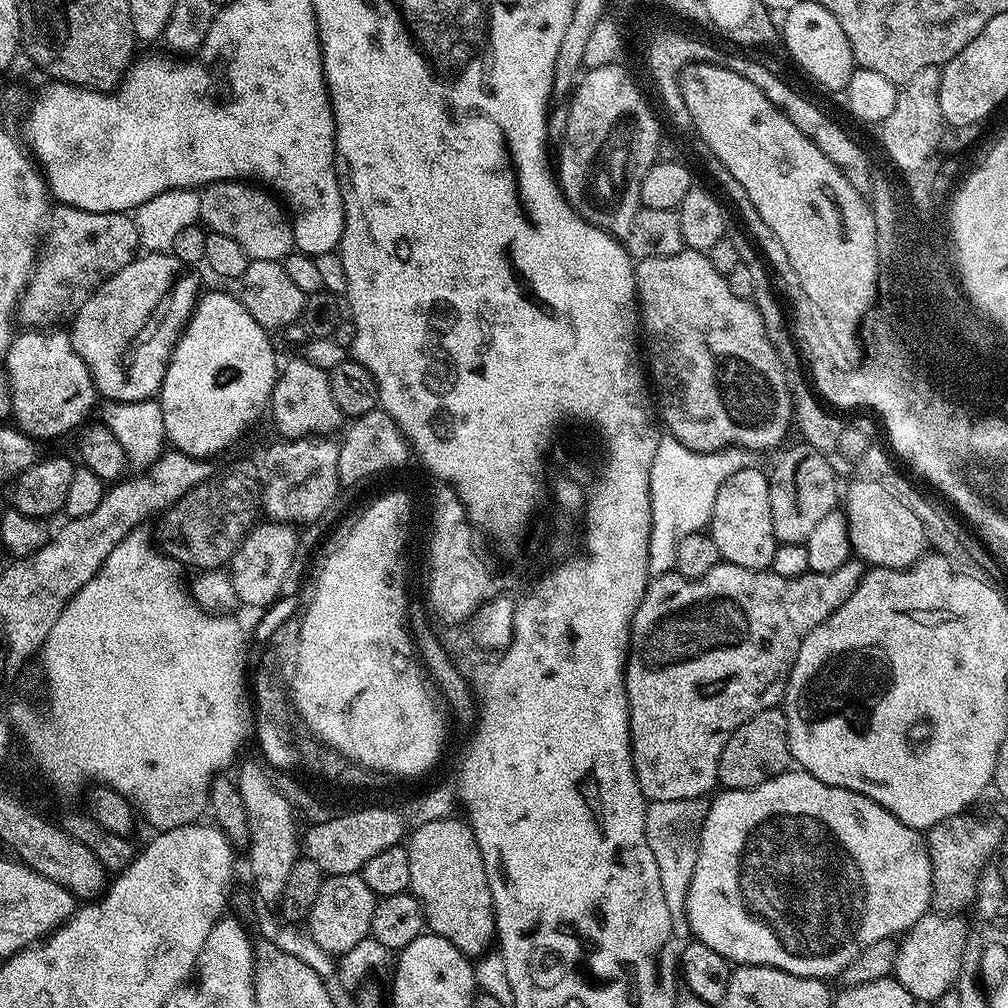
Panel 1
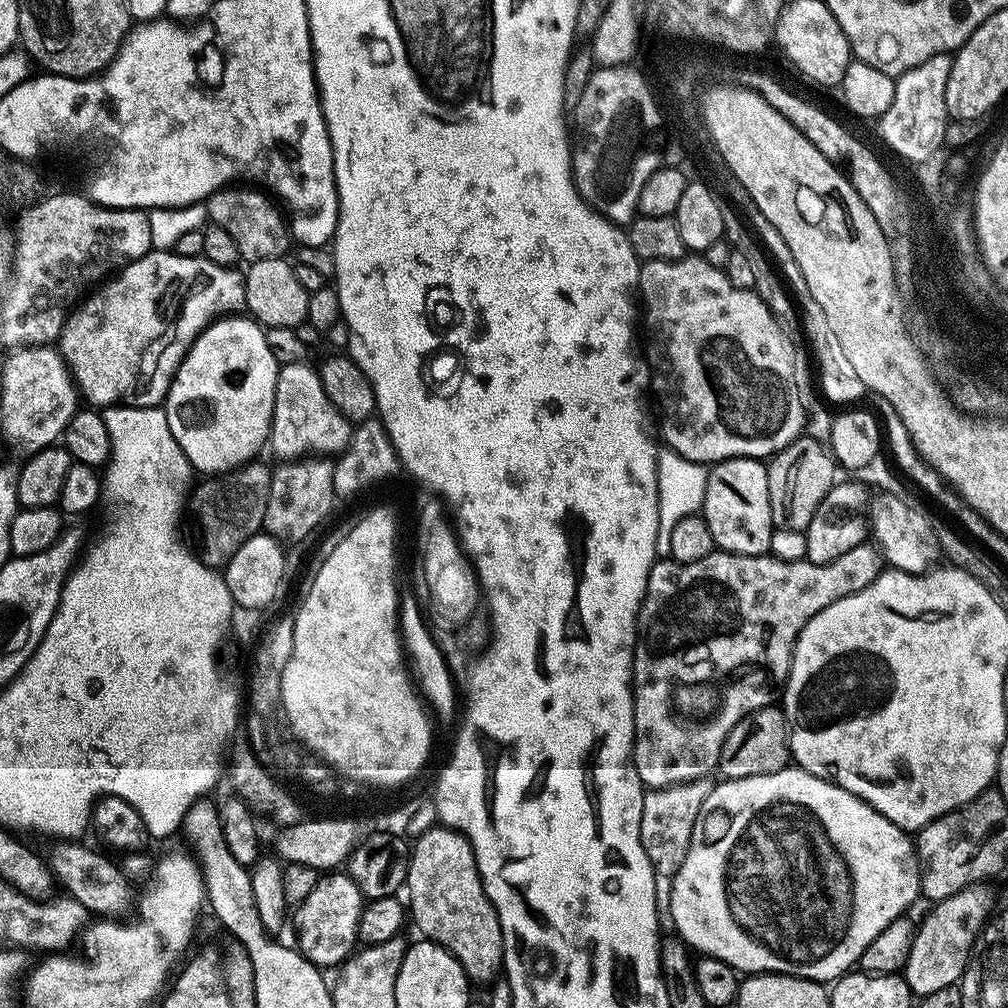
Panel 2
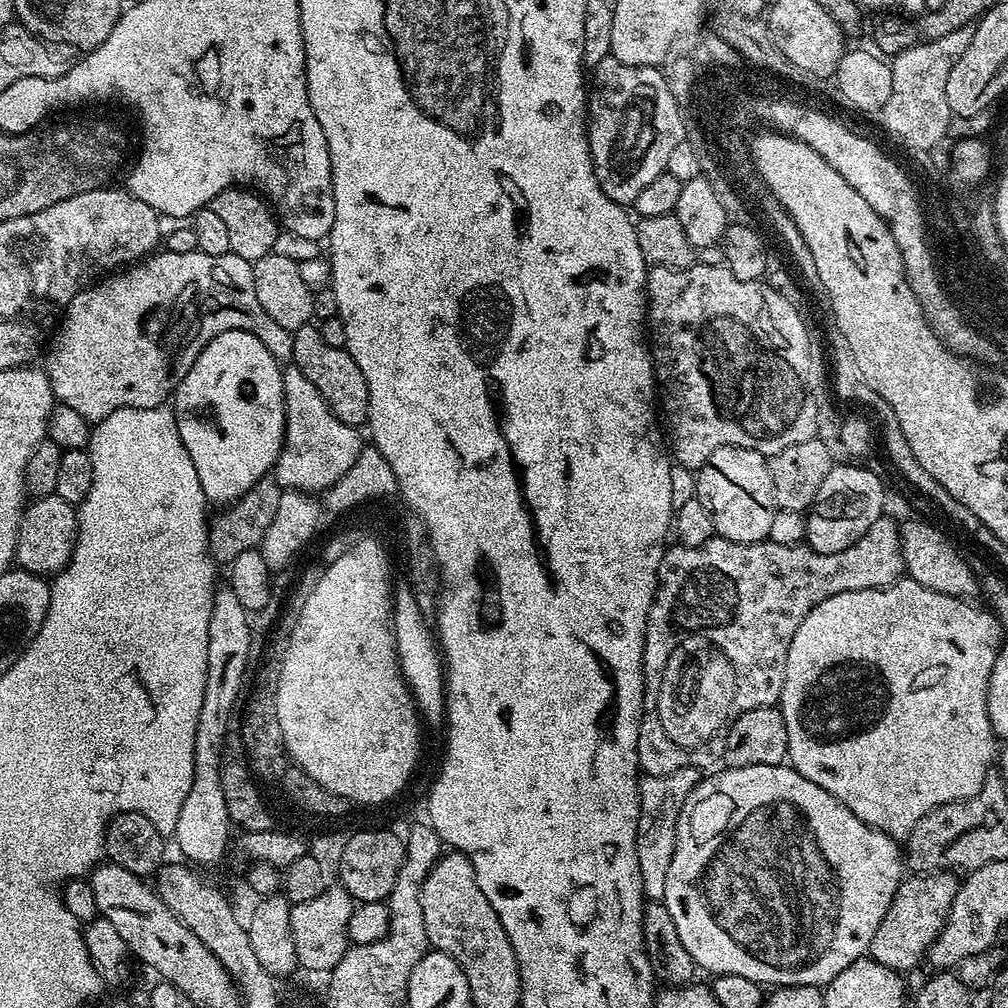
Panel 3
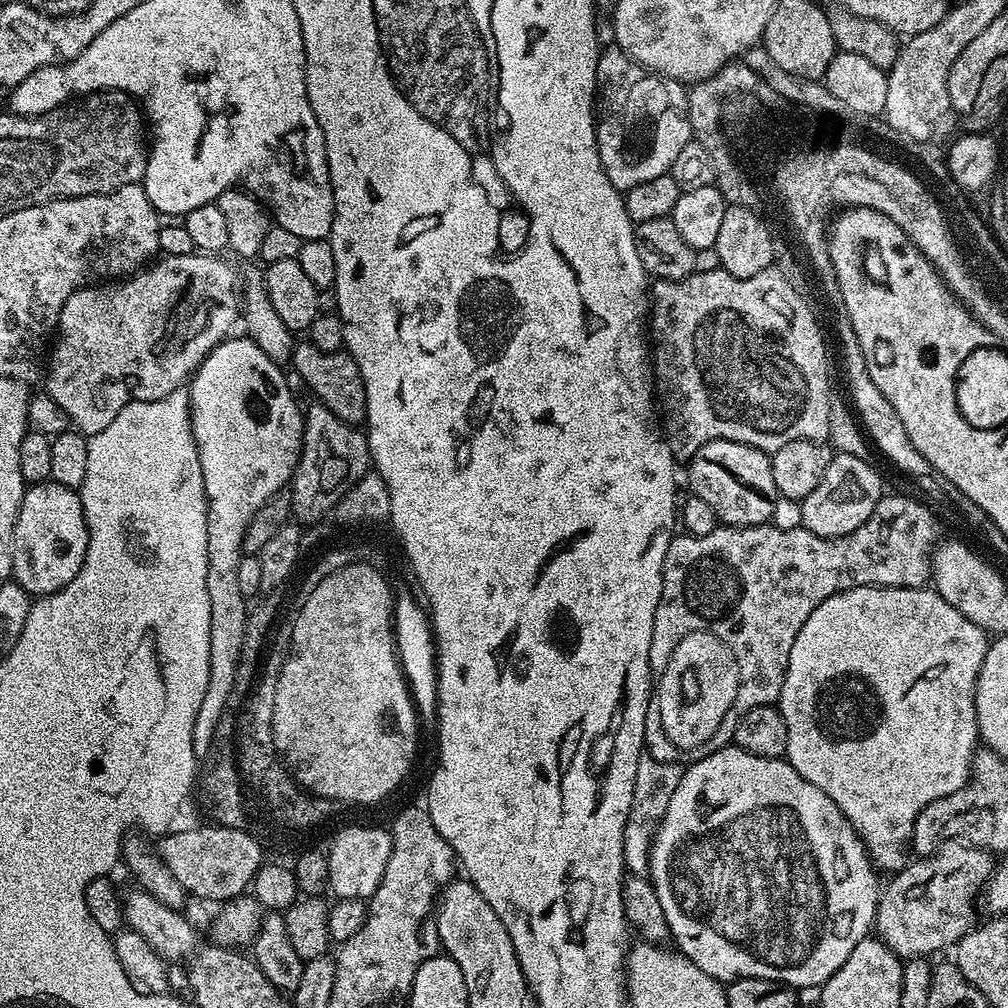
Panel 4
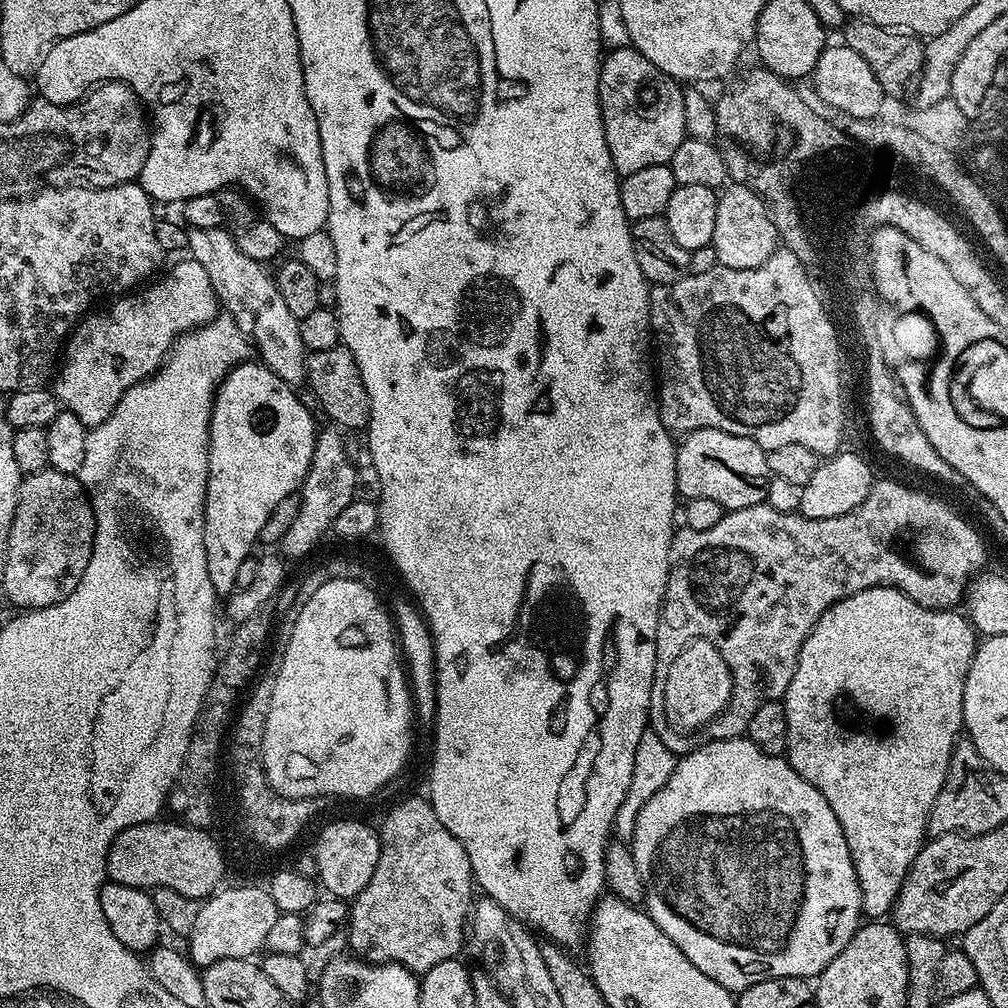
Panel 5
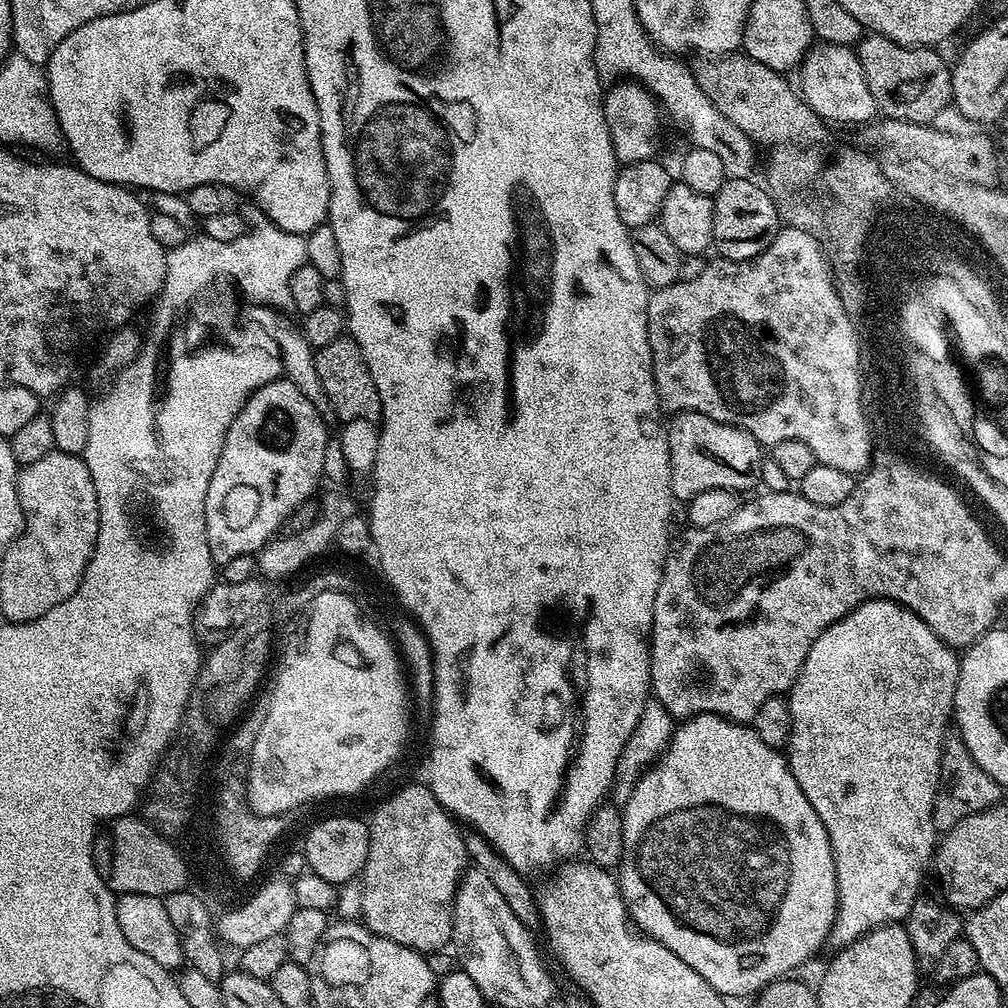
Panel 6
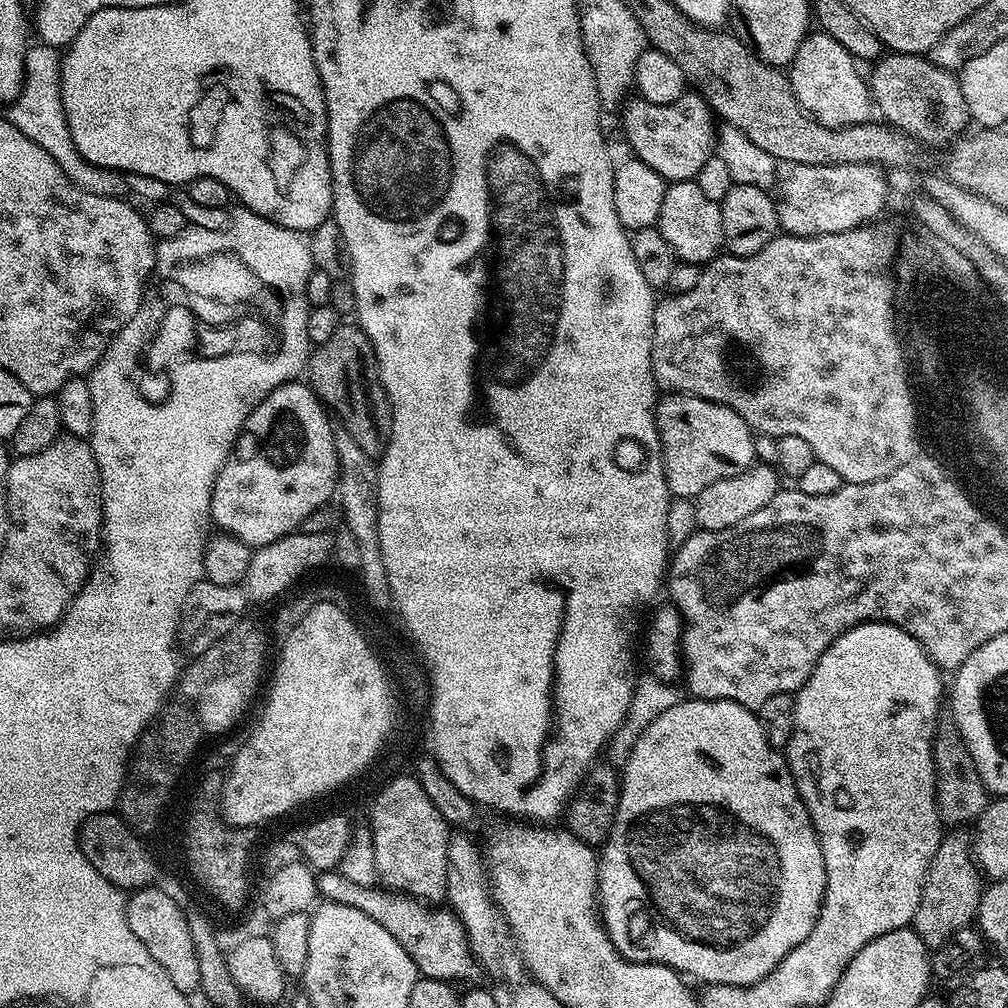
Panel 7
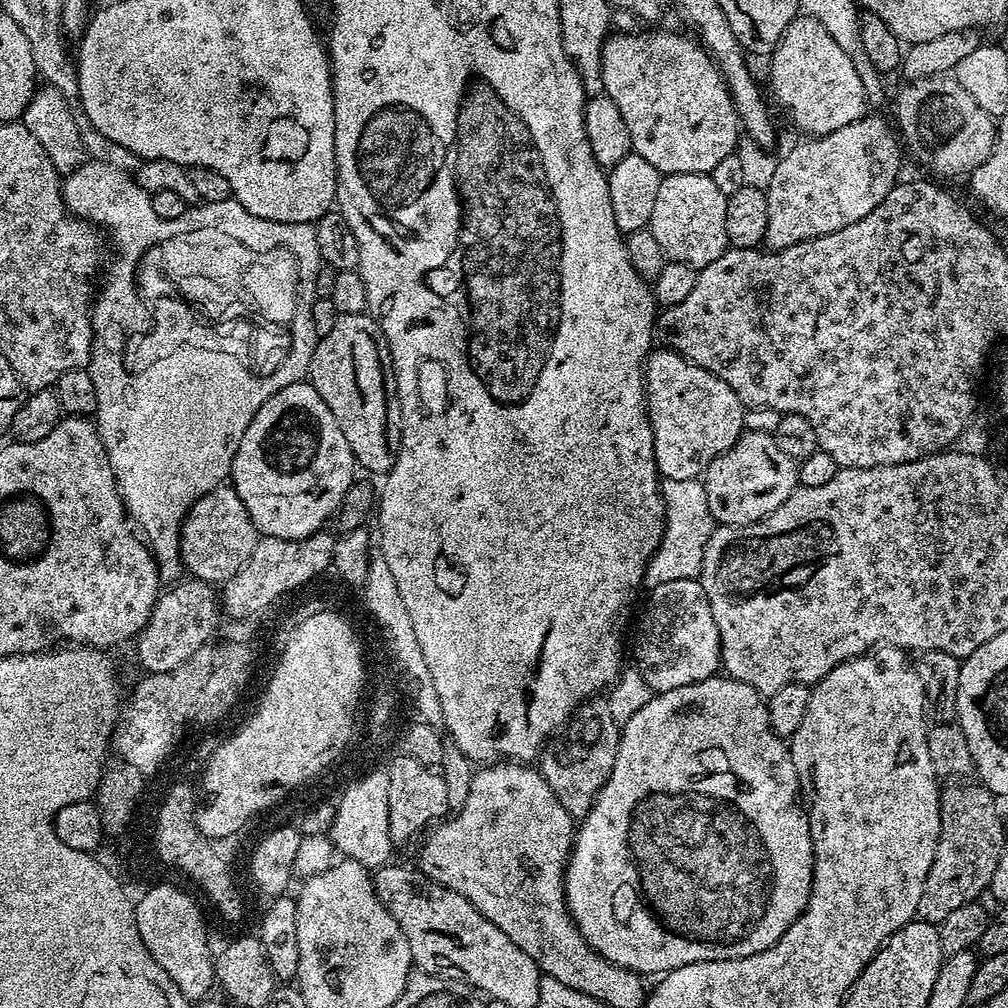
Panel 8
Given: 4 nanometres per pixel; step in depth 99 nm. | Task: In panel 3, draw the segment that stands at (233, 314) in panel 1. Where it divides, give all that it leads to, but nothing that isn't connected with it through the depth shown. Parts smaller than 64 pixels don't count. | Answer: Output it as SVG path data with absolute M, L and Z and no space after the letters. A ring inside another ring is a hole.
M230 330L212 339L204 347L202 354L198 354L194 366L190 366L188 373L177 384L174 393L175 400L174 411L178 434L182 438L182 446L186 446L186 454L190 454L190 462L194 462L194 470L198 470L198 482L204 491L205 501L212 503L213 500L214 503L220 504L218 506L231 505L250 491L259 479L267 477L275 469L276 459L280 456L284 445L284 374L281 365L277 364L276 359L270 354L270 350L266 350L266 346L262 346L262 342L258 342L254 334Z

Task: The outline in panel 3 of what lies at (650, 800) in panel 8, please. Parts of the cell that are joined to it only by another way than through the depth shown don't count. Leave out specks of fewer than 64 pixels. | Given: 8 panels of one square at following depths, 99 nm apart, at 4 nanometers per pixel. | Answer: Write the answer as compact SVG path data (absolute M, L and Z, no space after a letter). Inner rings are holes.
M784 764L741 768L724 766L721 772L716 772L713 776L705 775L682 806L674 858L670 858L666 894L662 902L666 910L670 910L670 918L674 918L674 926L678 926L678 938L682 938L682 946L686 946L690 958L694 958L697 969L704 971L705 968L716 976L742 974L742 978L750 978L761 986L801 984L820 988L838 978L838 974L842 974L846 966L867 953L870 938L874 938L878 922L886 918L886 910L890 910L890 902L894 902L894 894L905 876L906 864L902 859L901 845L897 841L882 830L871 828L866 822L862 822L862 818L858 818L845 804L838 802L838 798L822 790L822 786L810 782L810 778L802 778L802 774L798 774L795 768Z

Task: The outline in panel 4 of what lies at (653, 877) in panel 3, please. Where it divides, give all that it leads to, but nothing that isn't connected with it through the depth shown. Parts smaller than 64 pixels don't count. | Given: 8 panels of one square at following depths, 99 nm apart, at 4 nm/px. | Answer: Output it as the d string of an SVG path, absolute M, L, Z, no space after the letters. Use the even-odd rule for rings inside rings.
M641 755L638 774L634 774L634 802L630 806L630 814L626 818L626 834L622 838L624 867L633 876L648 876L652 836L666 814L666 806L670 806L670 797L674 795L674 790L678 790L678 782L682 782L683 773L684 768L671 764L668 758Z

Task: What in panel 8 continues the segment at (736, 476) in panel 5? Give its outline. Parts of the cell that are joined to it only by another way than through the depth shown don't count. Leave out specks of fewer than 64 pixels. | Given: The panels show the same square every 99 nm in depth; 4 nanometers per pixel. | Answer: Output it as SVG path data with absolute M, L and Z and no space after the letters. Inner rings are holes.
M663 347L649 351L642 365L644 394L648 421L652 427L652 446L656 459L656 470L664 480L695 480L703 477L710 462L714 462L716 456L730 450L730 446L734 446L740 433L745 431L744 414L746 408L735 390L726 386L726 382L722 382L722 378L718 378L713 372L702 366L693 364L691 360L685 360L680 353L672 351L671 347Z

